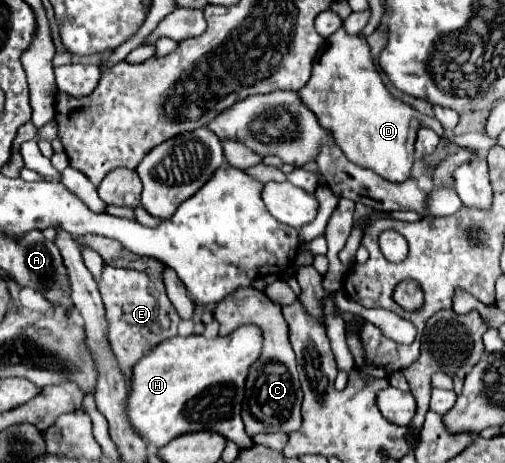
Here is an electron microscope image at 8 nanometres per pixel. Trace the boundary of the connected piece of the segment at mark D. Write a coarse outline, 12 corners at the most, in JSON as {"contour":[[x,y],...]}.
{"contour":[[339,29],[297,93],[351,163],[411,177],[417,131],[443,125],[385,89]]}

